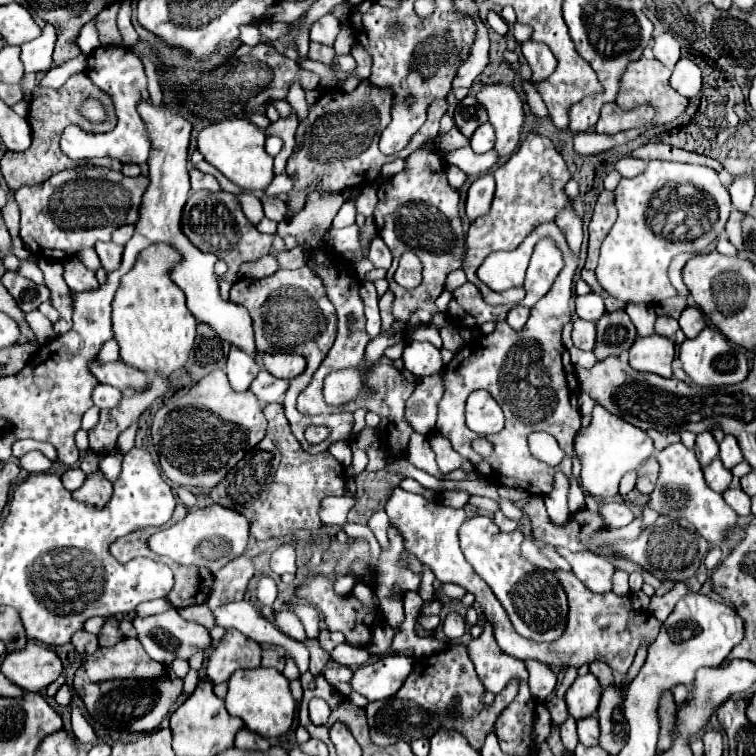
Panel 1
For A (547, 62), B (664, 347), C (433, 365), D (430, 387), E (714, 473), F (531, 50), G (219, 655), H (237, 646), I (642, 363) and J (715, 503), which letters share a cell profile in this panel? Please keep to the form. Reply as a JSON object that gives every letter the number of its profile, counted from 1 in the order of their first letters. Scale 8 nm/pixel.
{"A":1,"B":2,"C":3,"D":4,"E":5,"F":1,"G":6,"H":6,"I":2,"J":7}

